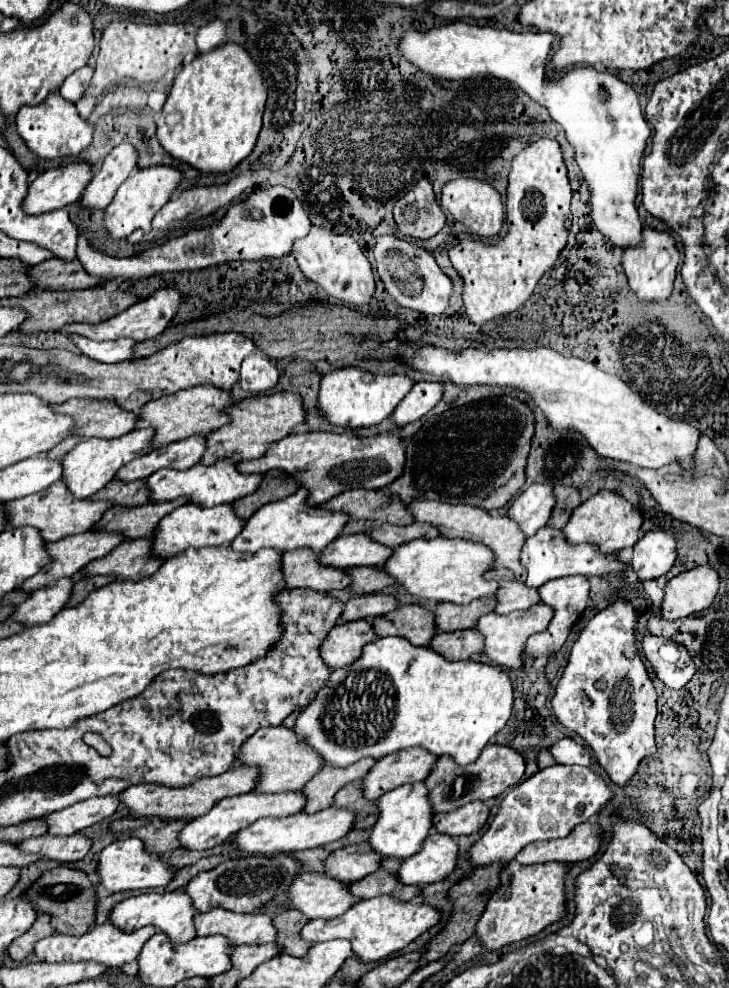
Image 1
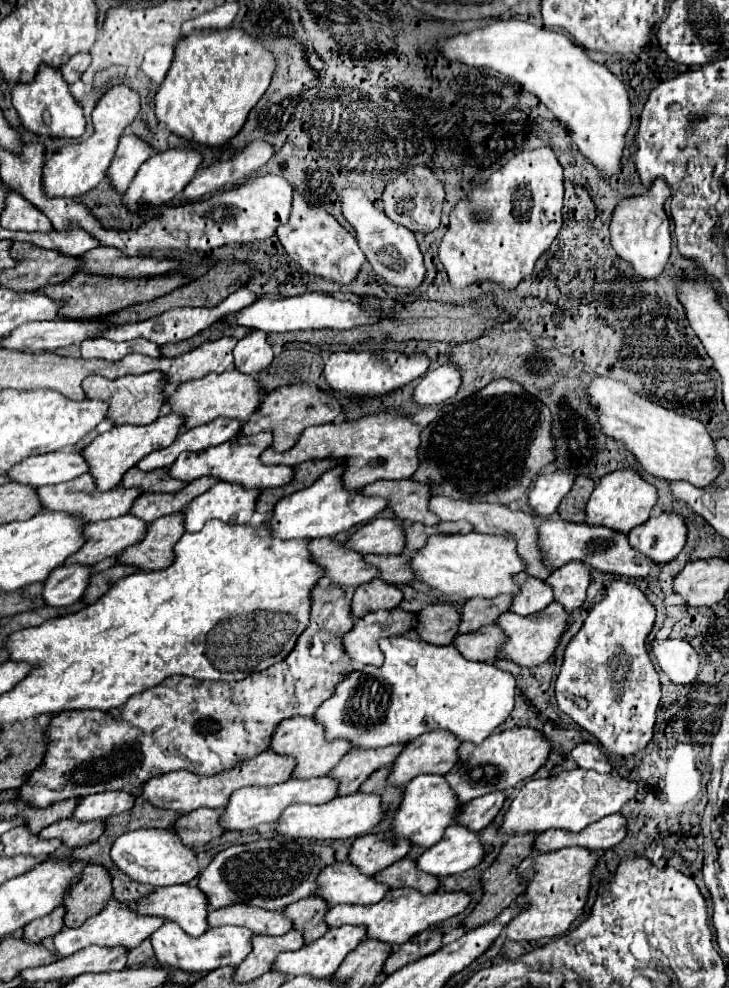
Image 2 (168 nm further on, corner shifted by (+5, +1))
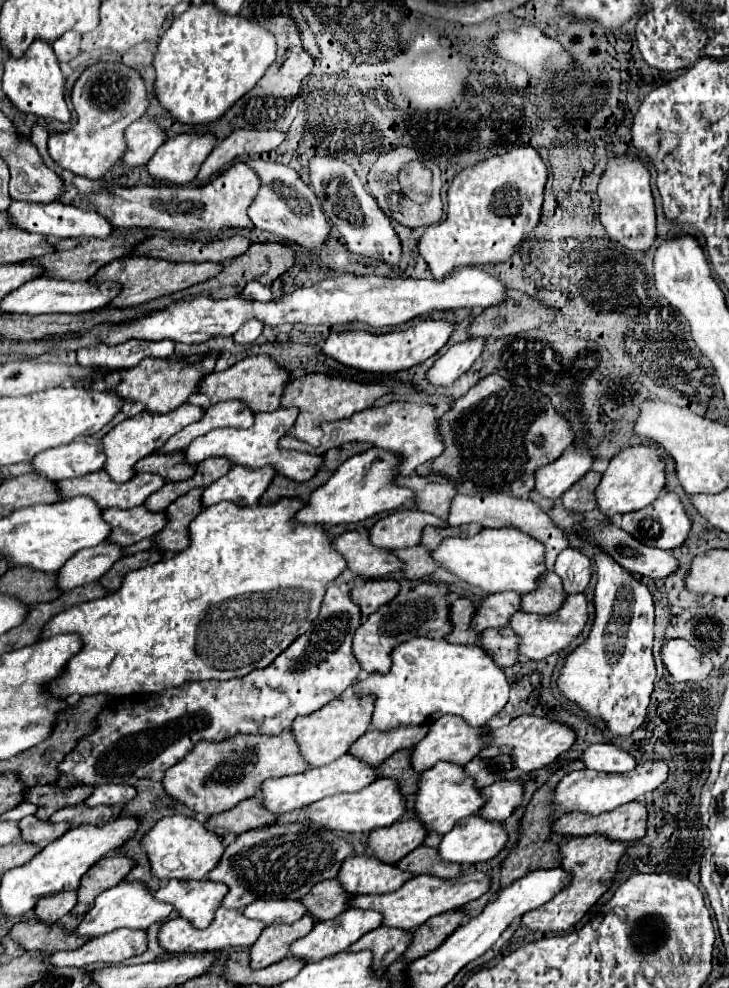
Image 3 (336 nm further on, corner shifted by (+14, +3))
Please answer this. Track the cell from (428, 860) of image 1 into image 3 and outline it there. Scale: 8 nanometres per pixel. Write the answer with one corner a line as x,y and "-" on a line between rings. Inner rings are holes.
478,816
460,820
438,844
438,856
454,864
478,864
494,858
506,844
506,832
500,824
490,824

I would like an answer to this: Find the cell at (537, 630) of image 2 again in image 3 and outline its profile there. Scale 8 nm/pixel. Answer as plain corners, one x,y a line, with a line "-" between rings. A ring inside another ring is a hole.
568,594
556,614
542,616
542,614
516,612
510,618
508,626
512,630
516,630
516,636
520,638
520,656
530,658
530,660
542,660
550,654
560,652
562,648
566,648
570,644
570,640
582,632
586,620
588,620
588,606
586,606
584,594

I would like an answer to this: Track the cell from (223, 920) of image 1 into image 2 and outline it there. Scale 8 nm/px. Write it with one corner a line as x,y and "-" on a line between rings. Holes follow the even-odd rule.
233,904
229,908
213,910
209,914
209,926
245,926
255,934
269,934
279,936
287,934
293,928
293,922
279,910
265,910
249,904

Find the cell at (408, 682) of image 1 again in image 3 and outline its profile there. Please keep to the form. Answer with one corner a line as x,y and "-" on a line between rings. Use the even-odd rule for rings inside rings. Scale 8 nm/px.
412,638
398,644
392,654
392,668
386,674
374,672
354,684
356,696
374,696
372,726
376,730
392,730
400,726
432,724
436,718
454,714
470,726
486,726
508,702
508,682
496,662
474,646
450,644
446,640

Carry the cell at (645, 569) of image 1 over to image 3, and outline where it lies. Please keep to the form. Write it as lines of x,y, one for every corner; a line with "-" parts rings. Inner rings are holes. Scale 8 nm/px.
662,494
650,506
624,514
620,528
644,542
662,550
678,548
690,530
690,520
676,494

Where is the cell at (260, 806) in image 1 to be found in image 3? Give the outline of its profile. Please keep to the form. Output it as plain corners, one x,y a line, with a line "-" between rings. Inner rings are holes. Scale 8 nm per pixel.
344,754
344,756
340,756
338,760
334,760
334,762
326,764
326,766
312,768
312,770
308,768
302,774
264,780
256,796
260,796
264,810
274,812
274,814
284,814
284,812
298,810
298,808
302,808
306,804
318,802
318,800
322,800
326,796
334,796
334,794
342,794
342,792
358,792
364,786
368,786
370,782
374,782
374,780
376,780
376,772
374,772
372,766
356,760
350,754

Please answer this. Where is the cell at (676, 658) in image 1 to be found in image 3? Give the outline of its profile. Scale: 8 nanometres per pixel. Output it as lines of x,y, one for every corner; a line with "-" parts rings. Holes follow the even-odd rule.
682,638
668,640
660,650
660,658
676,682
702,682
712,670
712,662
708,664
704,654

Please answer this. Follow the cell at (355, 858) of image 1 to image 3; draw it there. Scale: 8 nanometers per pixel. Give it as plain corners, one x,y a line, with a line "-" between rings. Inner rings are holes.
402,820
394,822
392,826
376,828
374,832
370,832
368,850
380,862
396,864
402,856
418,848
424,836
426,830
418,820

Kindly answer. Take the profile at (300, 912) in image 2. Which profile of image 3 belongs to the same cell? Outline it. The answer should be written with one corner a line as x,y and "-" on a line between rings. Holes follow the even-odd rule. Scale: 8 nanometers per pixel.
324,880
316,884
302,900
300,904
306,906
306,914
314,920
330,920
336,918
340,912
346,910
346,900
350,894
346,894
338,880

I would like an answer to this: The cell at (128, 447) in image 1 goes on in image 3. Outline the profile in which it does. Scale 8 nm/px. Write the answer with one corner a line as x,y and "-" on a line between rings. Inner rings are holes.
182,404
178,406
176,410
168,412
168,414
150,414
150,412
142,412
142,414
136,414
136,418
126,418
122,420
120,424
116,424
104,438
102,438
102,450
106,454
106,462
104,462
104,472
114,480
114,482
128,482
132,476
134,476
134,470
132,466
156,452
170,436
174,436
178,430
186,428
188,424
200,420
204,414
204,410
200,406
192,406
192,404

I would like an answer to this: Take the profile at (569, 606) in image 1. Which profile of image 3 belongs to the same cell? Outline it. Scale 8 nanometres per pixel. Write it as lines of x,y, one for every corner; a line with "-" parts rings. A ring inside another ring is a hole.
566,548
556,558
554,572
562,578
562,586
566,594
578,594
584,592
590,582
592,564
580,550

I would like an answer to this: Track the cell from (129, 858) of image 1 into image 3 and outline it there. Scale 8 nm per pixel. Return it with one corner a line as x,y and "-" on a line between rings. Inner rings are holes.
170,816
156,822
140,840
140,848
146,852
150,870
160,880
202,880
220,860
224,846
222,838
204,828
200,820
186,816

